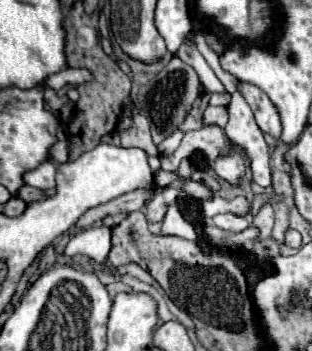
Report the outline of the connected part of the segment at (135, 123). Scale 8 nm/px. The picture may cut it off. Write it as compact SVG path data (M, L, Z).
M136 114L132 120L132 126L126 130L120 130L120 142L126 148L138 146L138 148L146 148L146 154L149 159L149 165L153 171L160 169L160 161L154 160L156 155L156 146L150 138L150 128L148 128L148 118L144 114Z

